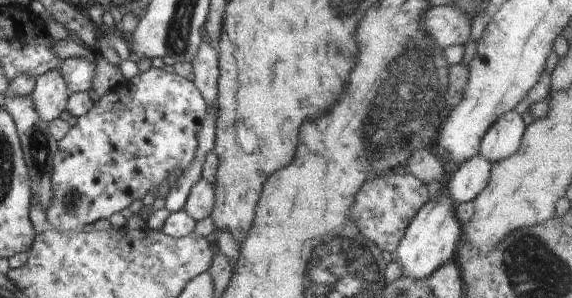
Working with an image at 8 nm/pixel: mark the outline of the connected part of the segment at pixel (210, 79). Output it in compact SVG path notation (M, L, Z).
M202 38L198 53L191 61L194 68L194 85L202 94L208 107L218 107L218 53L212 49L208 39Z

